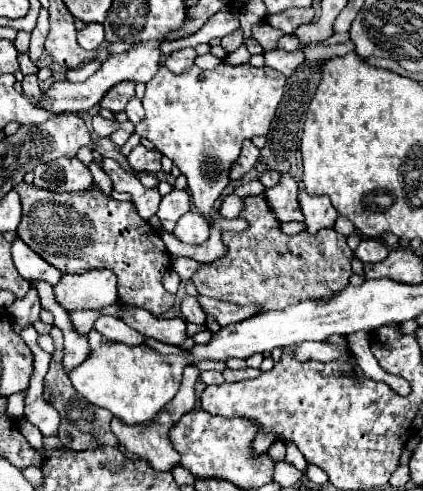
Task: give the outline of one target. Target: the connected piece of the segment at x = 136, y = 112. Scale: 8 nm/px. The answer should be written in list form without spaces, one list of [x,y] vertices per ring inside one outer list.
[[[132,98],[132,100],[128,102],[128,108],[126,108],[126,114],[128,114],[130,122],[138,124],[138,120],[142,120],[142,118],[144,118],[144,108],[142,108],[142,102],[140,102],[138,98]]]

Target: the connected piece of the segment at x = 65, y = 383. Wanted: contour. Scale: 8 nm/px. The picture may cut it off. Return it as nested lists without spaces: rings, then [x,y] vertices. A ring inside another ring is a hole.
[[[54,350],[52,354],[50,370],[44,380],[44,400],[50,402],[62,416],[58,438],[62,440],[64,446],[72,450],[88,450],[96,446],[118,446],[118,438],[110,430],[112,414],[104,408],[88,404],[86,400],[80,402],[80,394],[76,392],[76,388],[72,388],[72,382],[68,380],[68,374],[62,368],[62,350]]]

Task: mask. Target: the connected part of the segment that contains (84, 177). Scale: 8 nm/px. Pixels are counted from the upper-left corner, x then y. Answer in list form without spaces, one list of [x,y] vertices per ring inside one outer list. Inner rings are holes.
[[[58,158],[34,168],[34,184],[50,192],[88,192],[94,186],[94,178],[80,160]]]

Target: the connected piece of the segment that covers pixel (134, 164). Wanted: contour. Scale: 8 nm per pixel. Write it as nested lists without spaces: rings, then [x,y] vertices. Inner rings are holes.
[[[136,146],[128,154],[128,164],[134,172],[160,172],[160,158],[162,154],[158,150],[148,150],[144,146]]]

